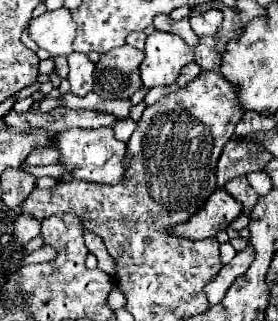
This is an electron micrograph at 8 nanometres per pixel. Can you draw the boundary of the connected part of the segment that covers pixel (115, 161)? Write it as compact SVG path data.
M97 128L97 130L67 130L55 136L55 146L61 152L61 164L73 172L75 178L87 182L103 182L103 184L119 184L125 178L125 142L115 140L113 128Z

